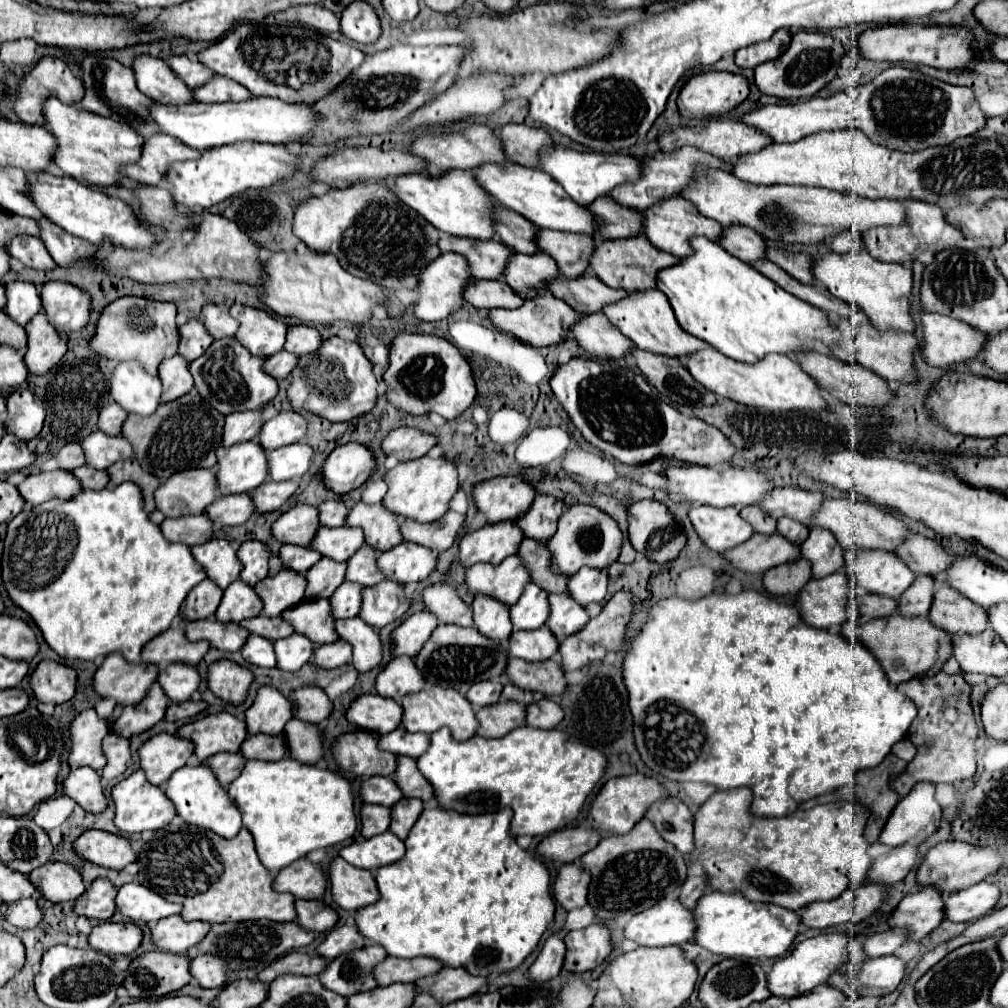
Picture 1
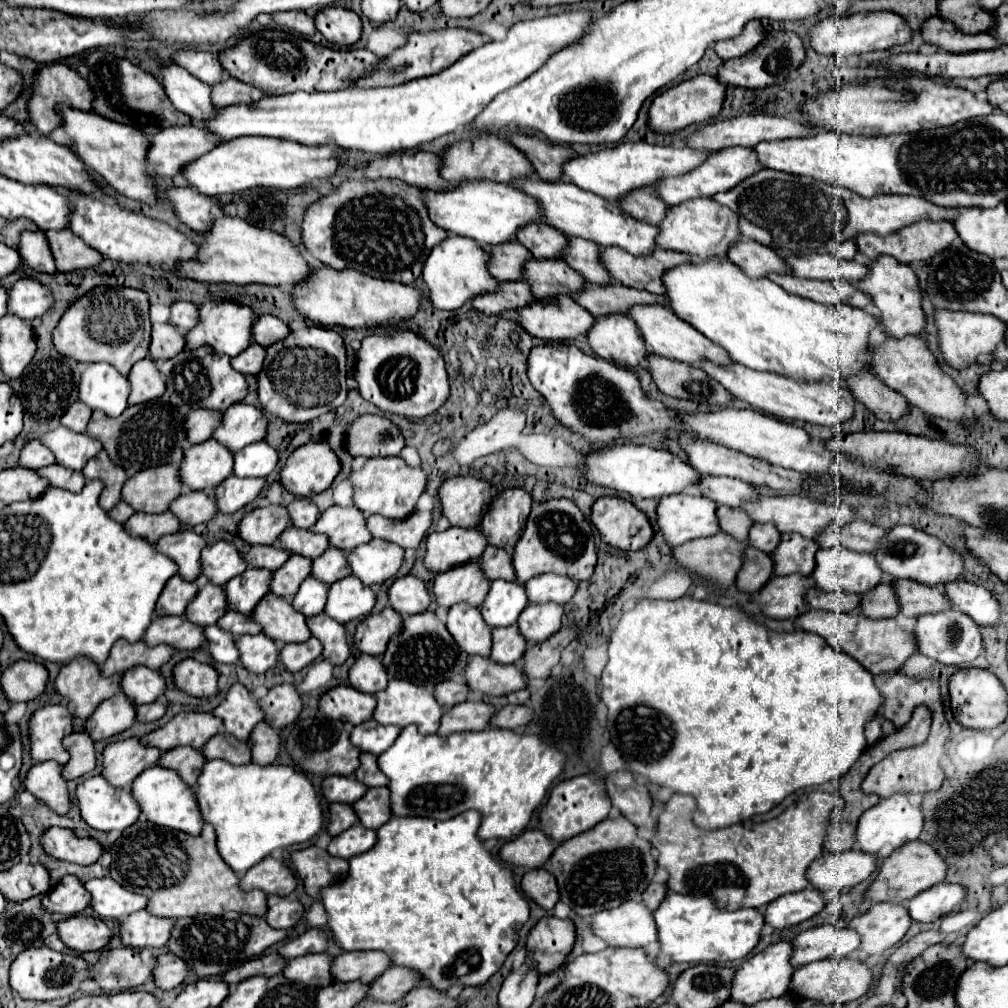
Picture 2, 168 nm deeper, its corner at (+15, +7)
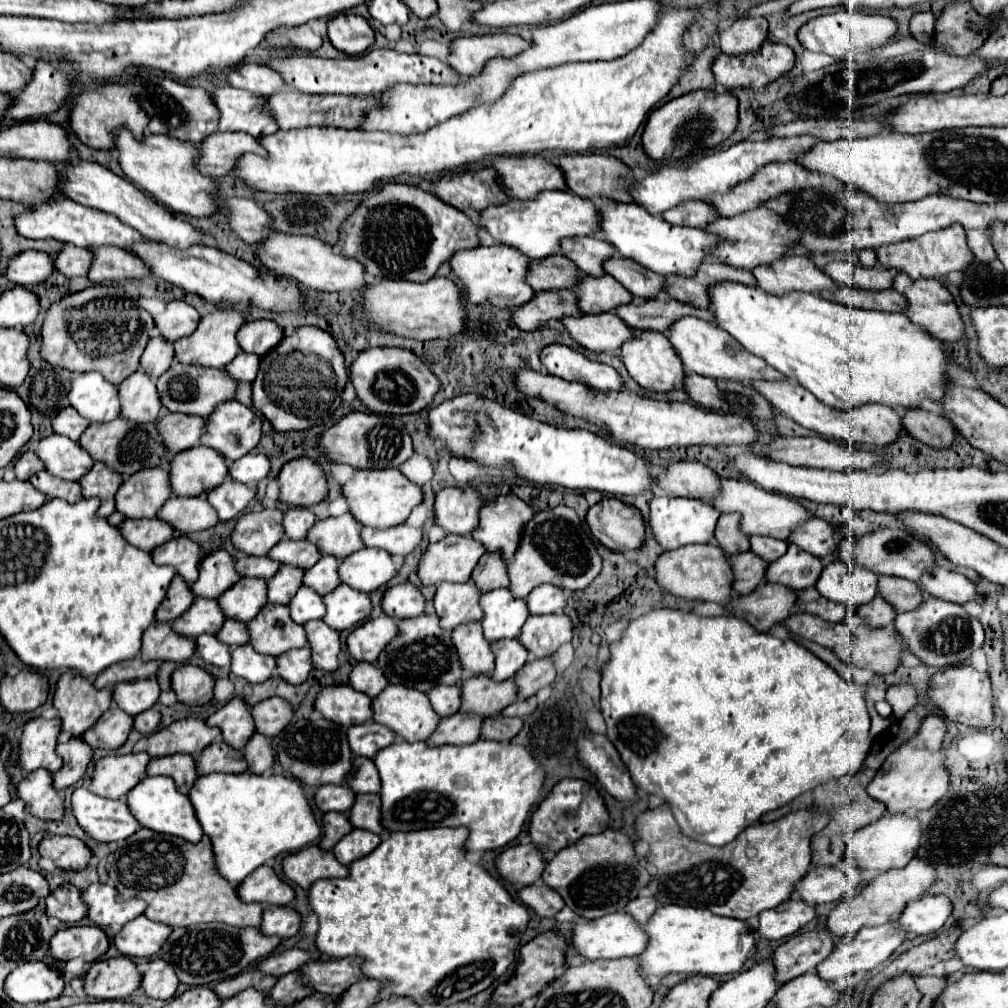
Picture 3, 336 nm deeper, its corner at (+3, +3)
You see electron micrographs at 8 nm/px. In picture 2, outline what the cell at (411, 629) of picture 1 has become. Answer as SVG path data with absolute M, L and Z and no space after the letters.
M384 608L380 614L366 616L356 628L356 646L364 654L382 656L390 636L400 632L402 622L402 616L394 608Z

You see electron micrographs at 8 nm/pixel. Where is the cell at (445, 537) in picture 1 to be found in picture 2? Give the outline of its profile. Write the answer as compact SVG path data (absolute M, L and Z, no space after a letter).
M414 512L402 520L374 514L368 518L366 526L374 538L390 540L402 548L418 548L432 526L432 512Z

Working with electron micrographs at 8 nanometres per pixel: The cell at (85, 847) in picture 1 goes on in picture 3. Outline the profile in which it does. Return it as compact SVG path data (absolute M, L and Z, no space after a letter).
M72 836L44 838L38 844L38 852L42 858L50 858L60 870L84 870L92 858L88 846Z

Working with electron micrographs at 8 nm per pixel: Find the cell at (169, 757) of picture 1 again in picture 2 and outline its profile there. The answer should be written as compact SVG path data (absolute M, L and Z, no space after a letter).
M132 736L126 740L112 742L104 748L104 776L112 786L132 786L136 776L146 768L152 768L162 756L160 748L144 746L140 738Z

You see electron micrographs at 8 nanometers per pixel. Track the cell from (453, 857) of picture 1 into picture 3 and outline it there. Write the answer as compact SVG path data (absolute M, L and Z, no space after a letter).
M428 828L428 830L414 830L414 832L394 832L386 840L380 842L380 846L370 852L368 856L354 860L350 868L350 876L338 878L338 880L316 880L308 890L308 904L312 912L318 916L318 932L316 932L316 948L318 952L330 956L330 958L346 958L346 956L358 956L362 958L362 974L372 980L390 982L384 984L384 990L380 996L396 994L396 996L408 996L416 1000L416 1004L442 1004L450 1006L456 1002L462 1002L488 986L492 986L514 962L516 950L520 946L520 932L524 932L528 924L528 910L524 904L514 902L512 896L506 892L506 888L492 878L480 864L472 864L466 860L464 842L468 838L468 828Z

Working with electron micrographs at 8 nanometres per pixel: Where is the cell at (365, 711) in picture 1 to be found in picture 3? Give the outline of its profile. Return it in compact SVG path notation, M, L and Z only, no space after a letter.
M324 686L314 702L314 708L340 726L364 724L372 718L372 700L352 686Z

